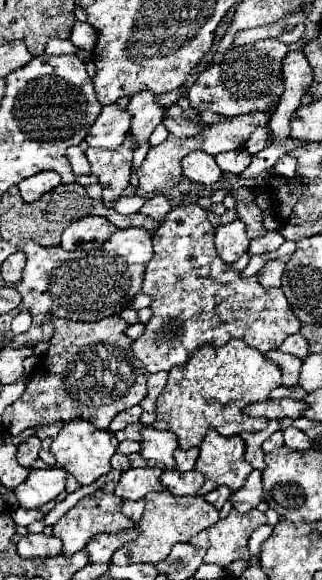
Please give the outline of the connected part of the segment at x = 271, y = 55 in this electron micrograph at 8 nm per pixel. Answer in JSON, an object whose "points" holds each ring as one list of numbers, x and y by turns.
{"points":[[264,39,254,45,232,49,220,65,208,67,200,73,196,83,188,89,188,101,194,109,210,109,224,117,236,117,250,113,252,109,268,109,276,97,282,95,282,59,288,53,288,45,278,39]]}

